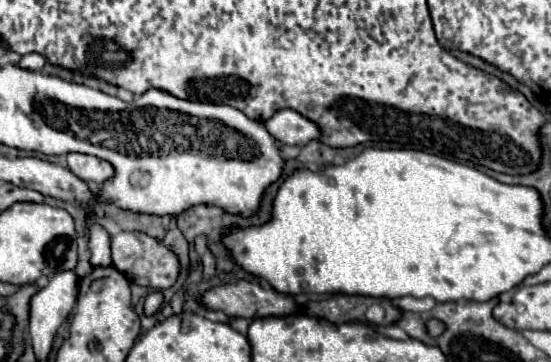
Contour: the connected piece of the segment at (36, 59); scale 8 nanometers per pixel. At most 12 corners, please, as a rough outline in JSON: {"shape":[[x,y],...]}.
{"shape":[[26,54],[18,64],[28,70],[42,70],[46,58]]}

